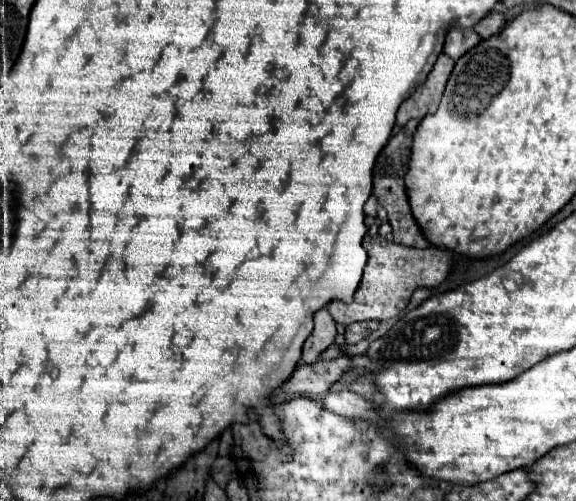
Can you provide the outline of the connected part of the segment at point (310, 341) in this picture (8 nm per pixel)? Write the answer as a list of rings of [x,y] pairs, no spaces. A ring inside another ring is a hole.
[[[327,309],[317,311],[315,313],[315,329],[303,345],[303,363],[307,363],[307,365],[317,363],[319,355],[335,341],[335,335],[337,335],[335,321],[329,315],[329,311]]]

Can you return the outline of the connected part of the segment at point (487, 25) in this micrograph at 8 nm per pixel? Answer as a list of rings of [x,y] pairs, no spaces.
[[[489,13],[485,19],[481,19],[473,29],[481,35],[481,39],[489,39],[491,35],[499,33],[505,25],[505,17],[501,13]]]

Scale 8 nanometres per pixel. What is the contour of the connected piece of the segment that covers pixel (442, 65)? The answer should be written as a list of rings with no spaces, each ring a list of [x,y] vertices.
[[[445,53],[439,55],[433,71],[429,73],[427,81],[407,99],[401,103],[397,113],[397,123],[405,125],[409,119],[423,119],[427,113],[435,113],[437,105],[441,101],[445,83],[453,71],[455,61],[447,57]]]

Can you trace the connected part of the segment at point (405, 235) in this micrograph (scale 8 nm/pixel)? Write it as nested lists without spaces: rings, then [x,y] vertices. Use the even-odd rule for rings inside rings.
[[[411,121],[409,125],[405,125],[397,135],[393,135],[389,139],[389,143],[383,147],[383,151],[379,153],[377,161],[375,161],[375,169],[373,169],[373,195],[377,197],[377,201],[385,207],[389,223],[393,227],[393,241],[401,243],[401,245],[409,245],[409,247],[429,247],[429,241],[423,237],[421,229],[417,227],[413,215],[411,215],[411,207],[407,201],[407,193],[405,193],[405,185],[403,185],[403,175],[407,173],[407,157],[409,157],[409,145],[413,141],[413,129],[415,129],[417,121]]]

